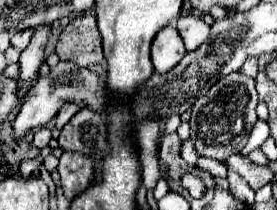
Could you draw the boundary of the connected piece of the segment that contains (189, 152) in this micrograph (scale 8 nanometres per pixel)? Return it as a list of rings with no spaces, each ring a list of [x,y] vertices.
[[[191,139],[183,141],[183,145],[181,145],[181,155],[183,155],[183,159],[187,159],[191,165],[195,165],[195,163],[199,161],[199,153],[195,153],[195,145],[191,145]]]

